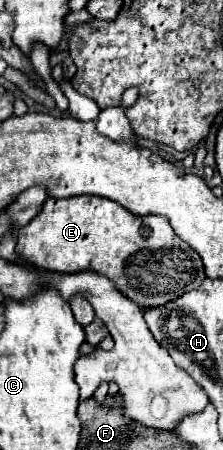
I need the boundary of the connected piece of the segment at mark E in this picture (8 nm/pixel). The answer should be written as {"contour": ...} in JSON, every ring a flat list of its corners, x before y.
{"contour":[[72,196,72,198,48,198,40,212,22,228,16,230,16,254,28,260,32,266,50,272,80,272,94,270,108,276,114,286,142,310,162,306,178,296,194,290,206,278,200,256,180,240,162,216,134,216,126,208,108,198,98,196]]}

